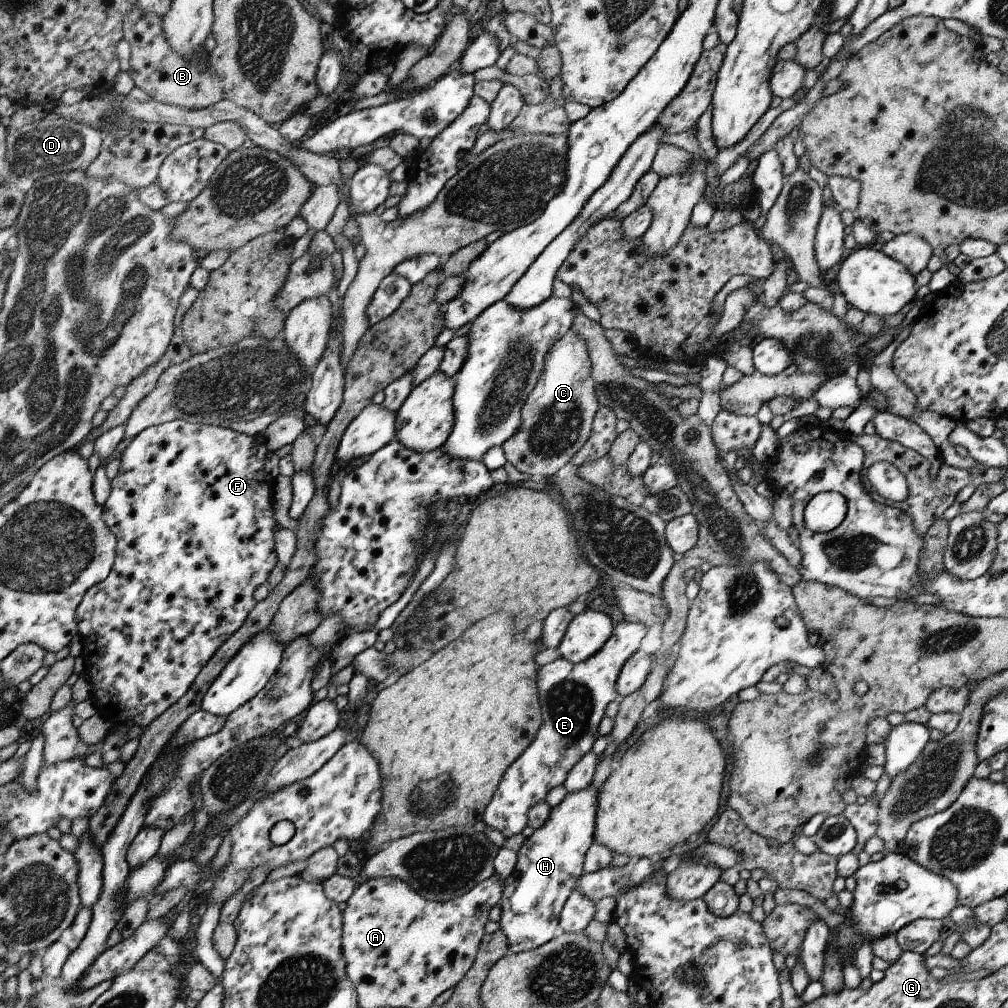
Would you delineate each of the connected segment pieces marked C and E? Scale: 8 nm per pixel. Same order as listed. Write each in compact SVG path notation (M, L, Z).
M570 330L546 356L545 371L540 374L534 391L530 392L521 411L521 428L516 435L502 444L506 459L521 473L536 476L552 476L569 469L570 460L582 450L584 442L593 434L593 422L600 410L591 376L591 359L586 342L578 332Z
M628 619L618 622L614 627L614 636L592 659L572 664L564 658L558 658L542 666L537 678L540 690L543 727L537 739L530 744L530 752L506 772L506 780L502 780L502 788L498 788L498 796L494 796L494 804L486 808L483 822L502 832L506 838L512 837L529 825L529 812L534 804L544 802L549 794L558 786L562 786L569 778L573 768L589 754L598 724L604 716L606 706L618 698L616 682L618 674L638 650L642 638L646 636L646 626L642 622L630 622Z

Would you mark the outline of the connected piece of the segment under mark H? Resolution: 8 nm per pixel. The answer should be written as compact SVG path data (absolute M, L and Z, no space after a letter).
M592 784L586 790L570 792L552 809L545 826L527 838L517 852L515 872L506 879L508 895L500 904L500 929L509 937L510 955L541 948L560 932L562 911L584 875L586 856L595 842L599 799Z

